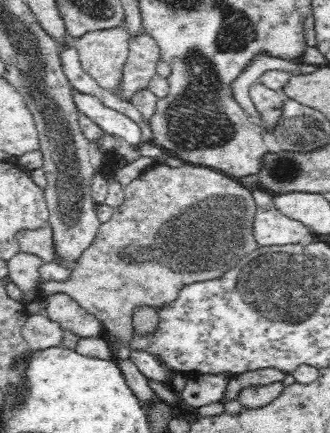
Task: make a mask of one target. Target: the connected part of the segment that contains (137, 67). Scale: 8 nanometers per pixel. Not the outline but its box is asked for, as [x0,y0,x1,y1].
[110,32,161,102]

